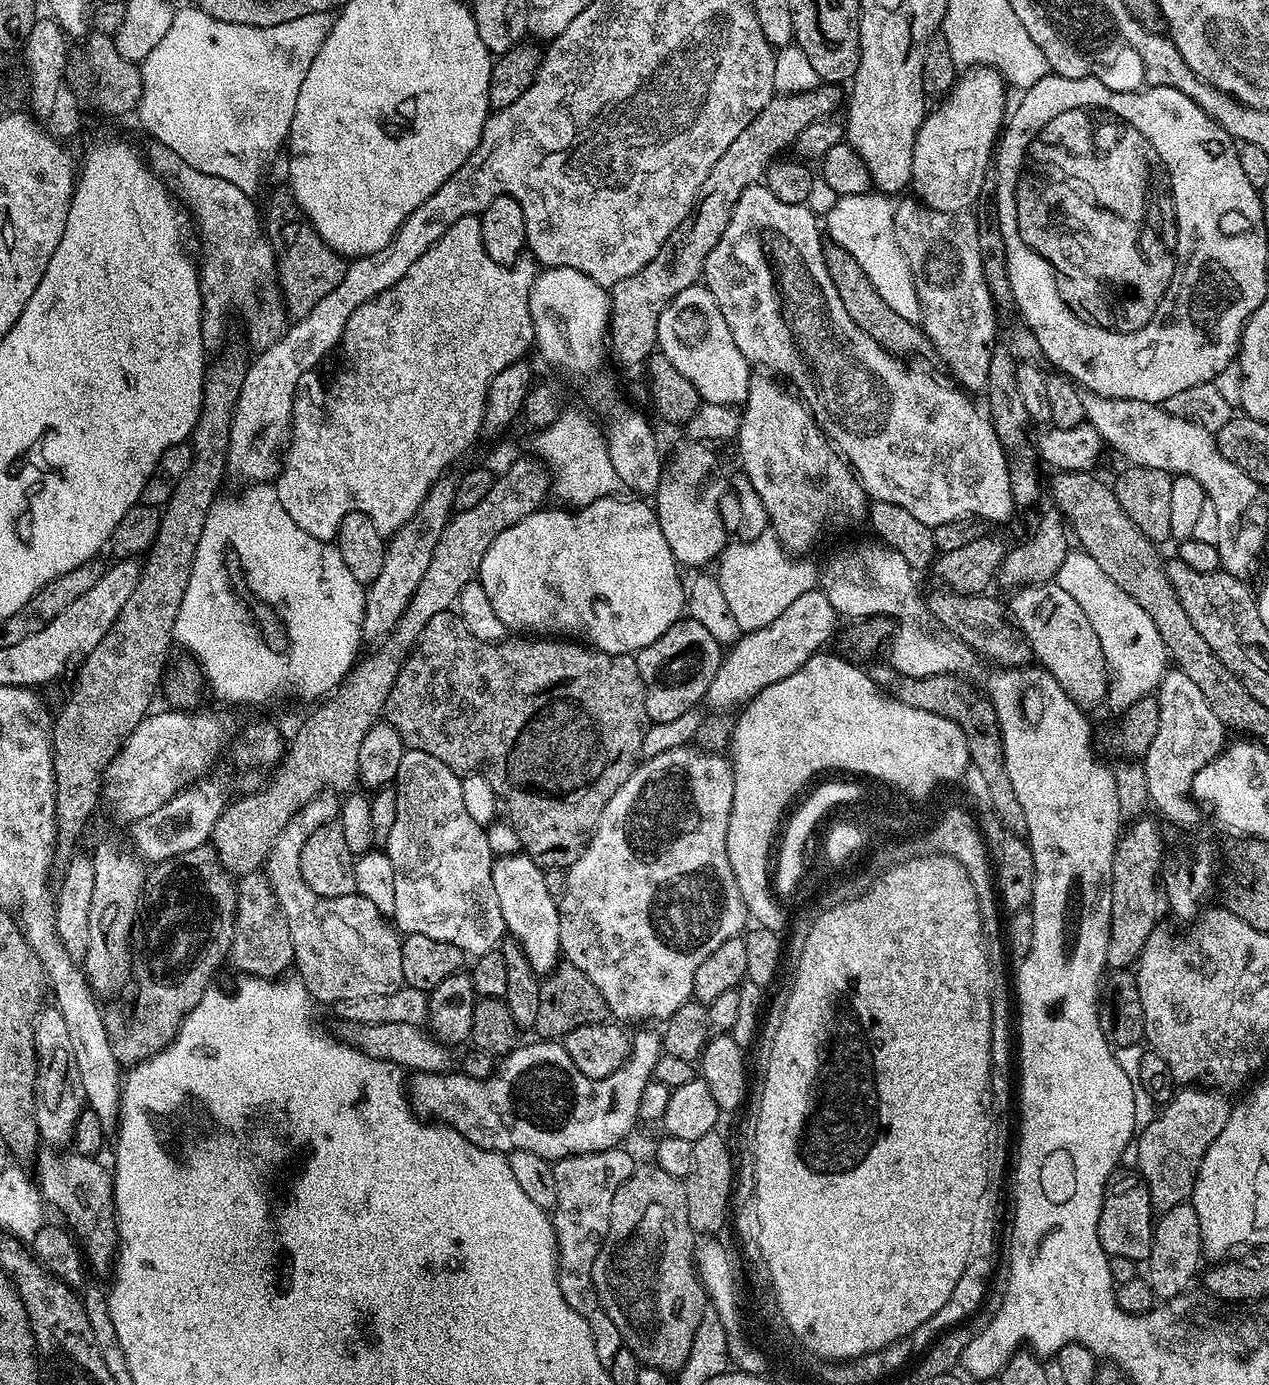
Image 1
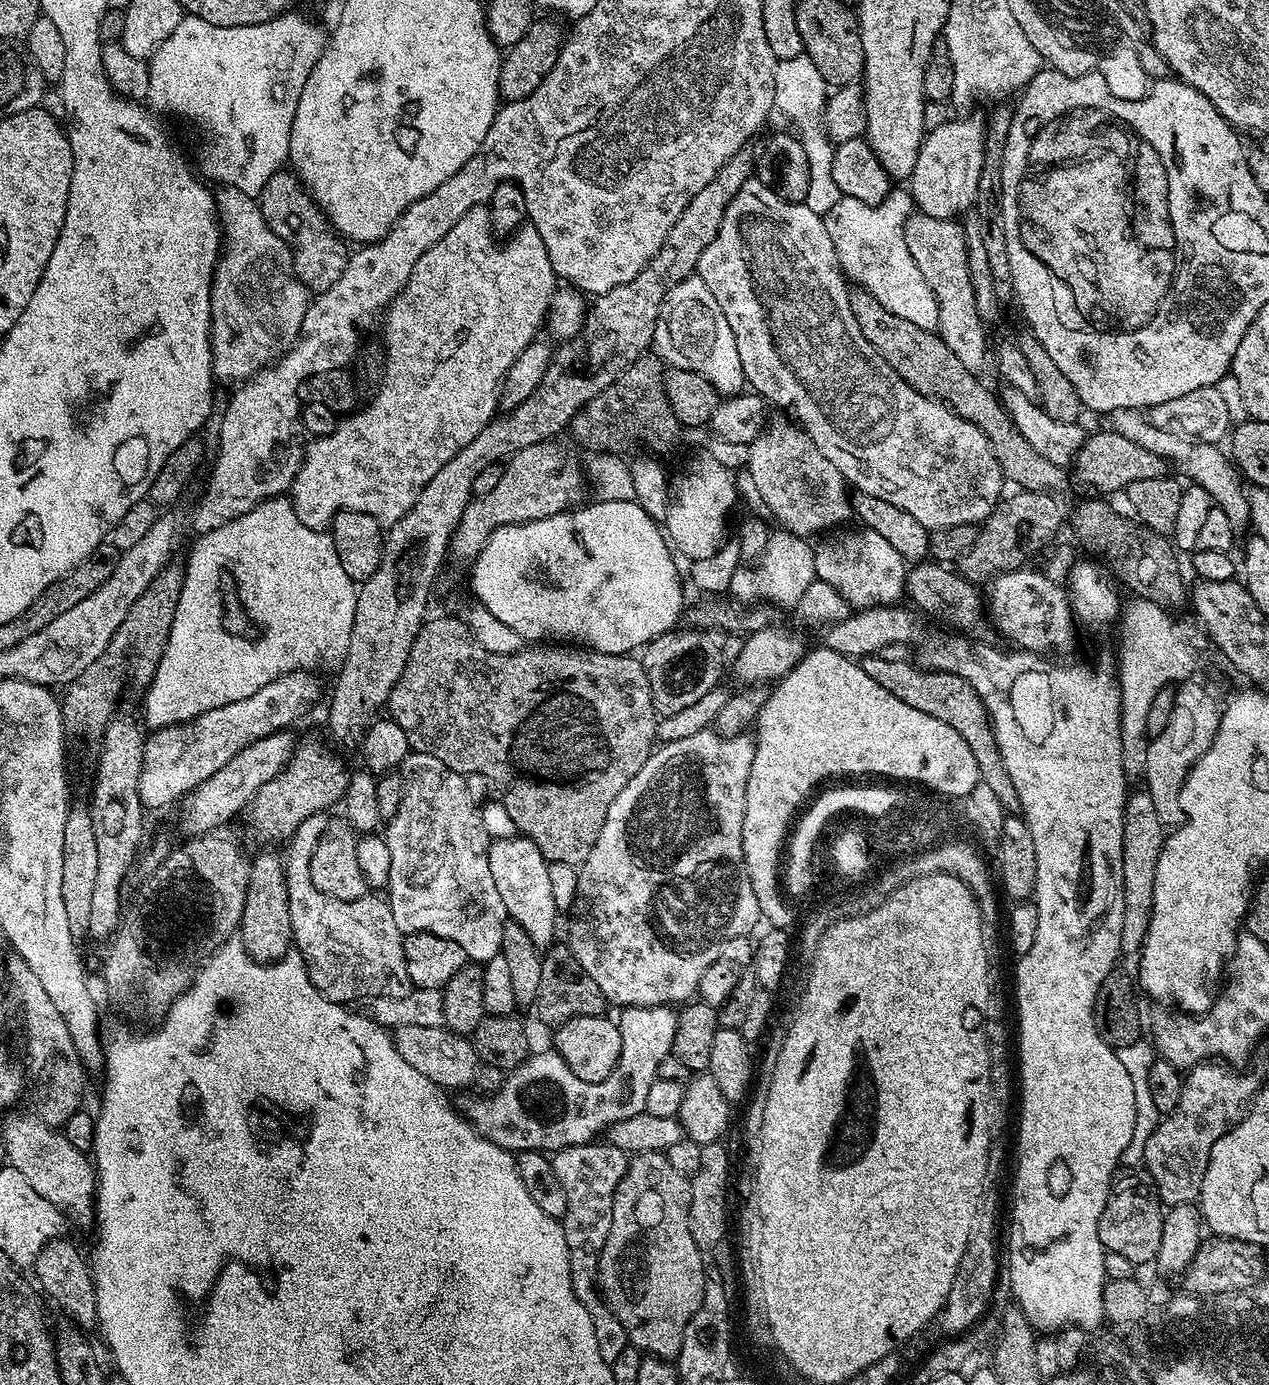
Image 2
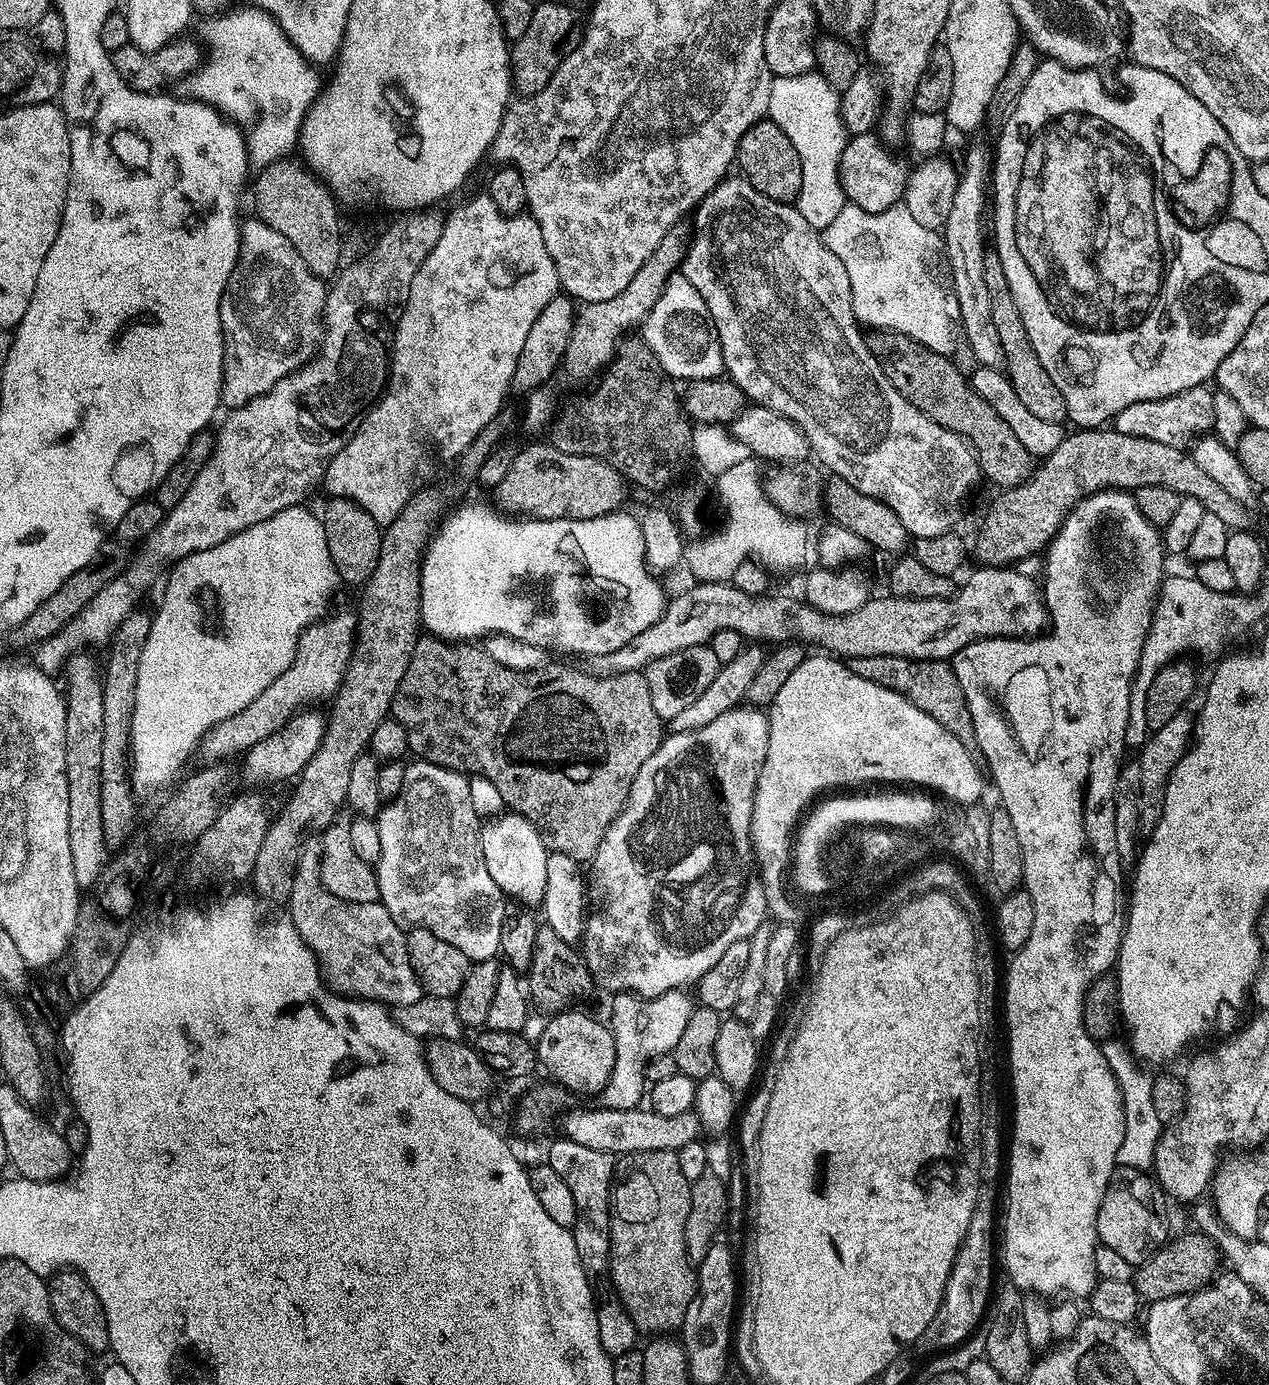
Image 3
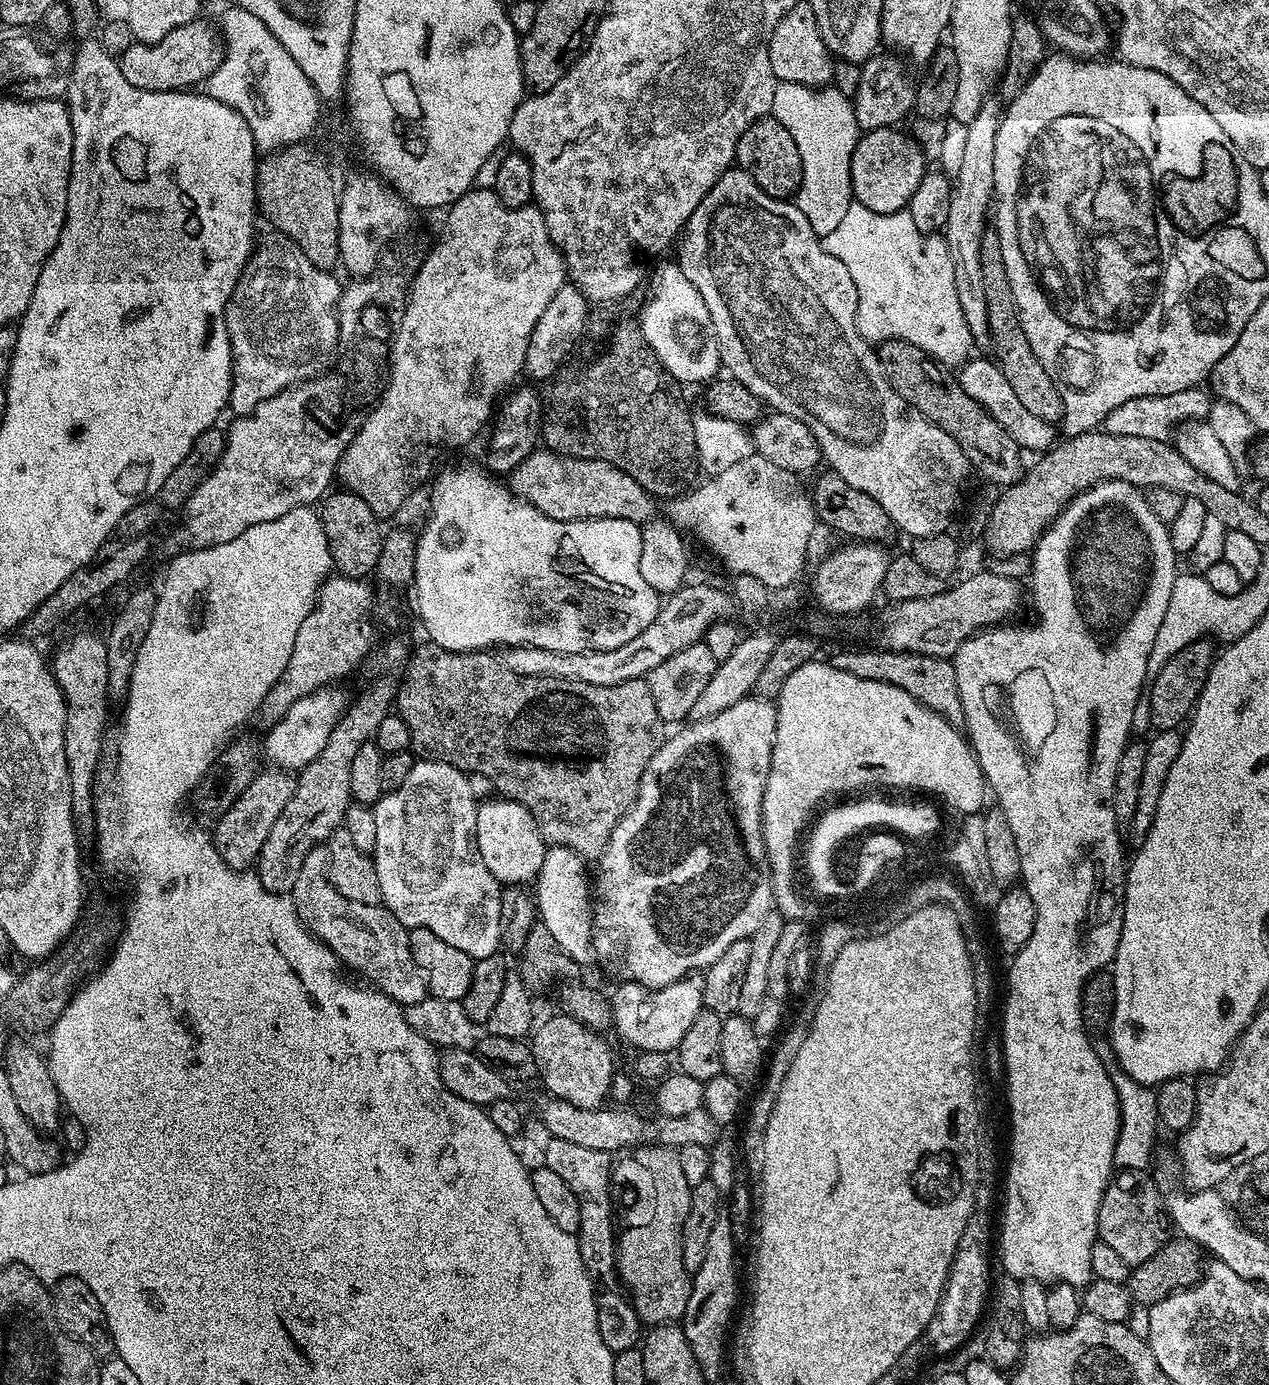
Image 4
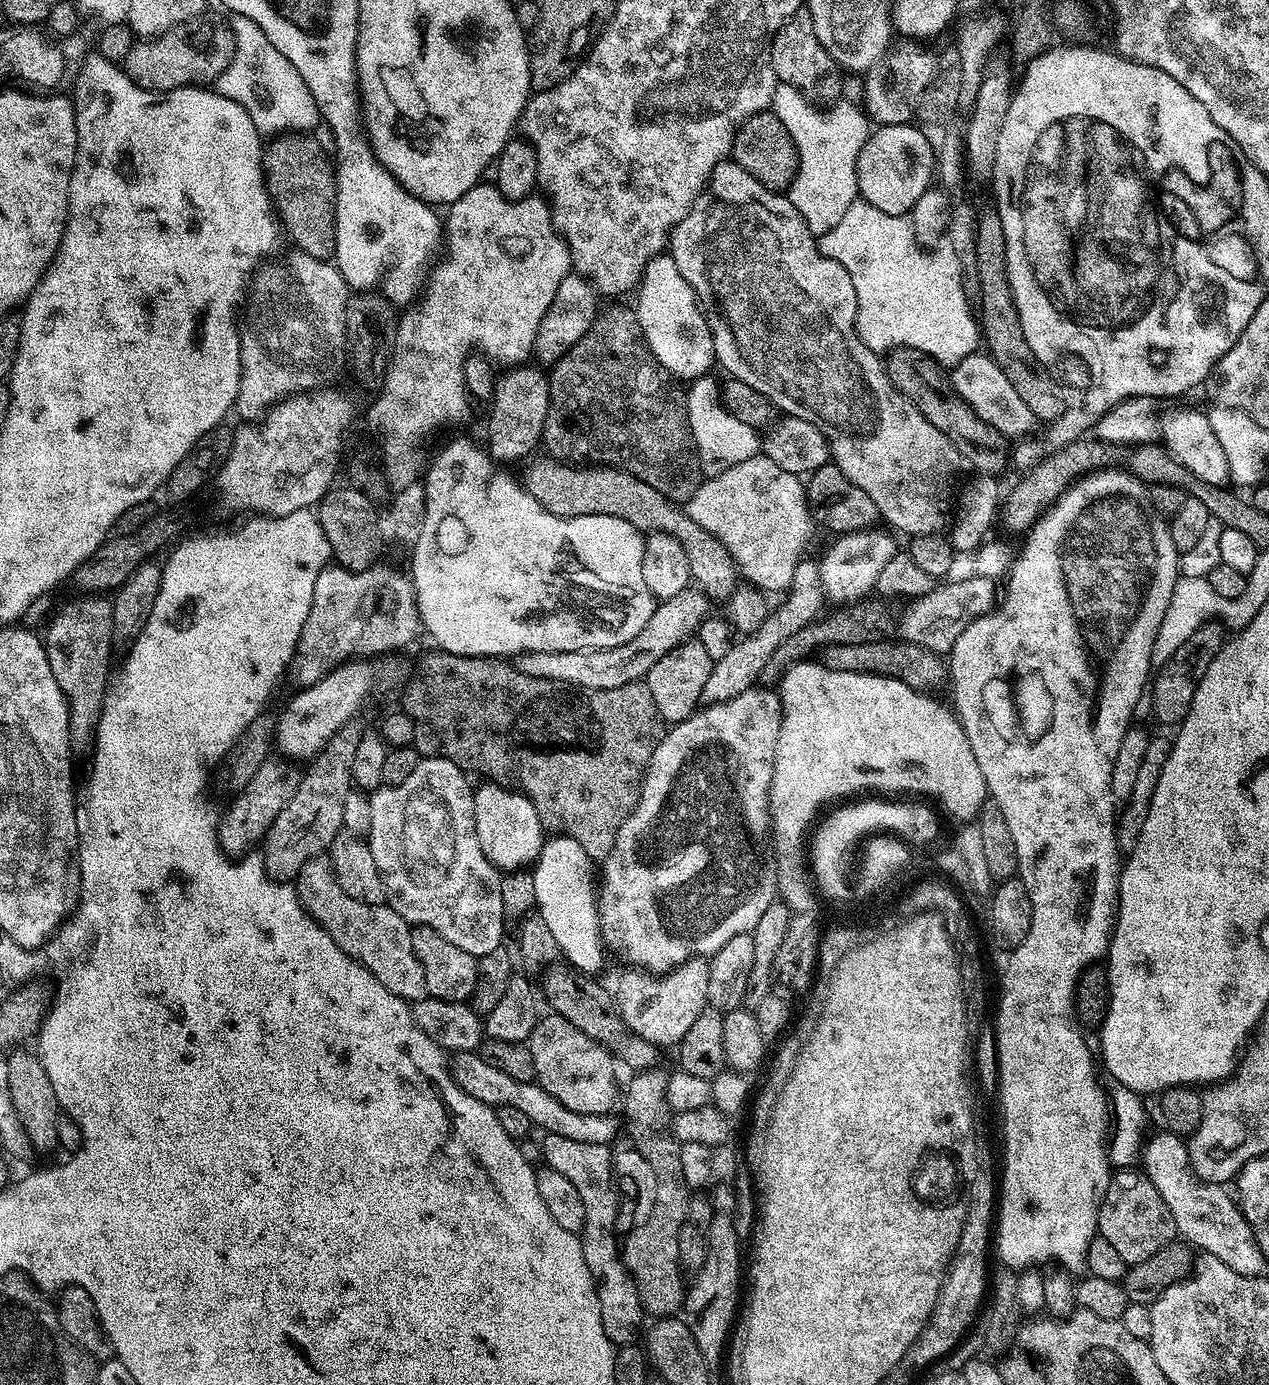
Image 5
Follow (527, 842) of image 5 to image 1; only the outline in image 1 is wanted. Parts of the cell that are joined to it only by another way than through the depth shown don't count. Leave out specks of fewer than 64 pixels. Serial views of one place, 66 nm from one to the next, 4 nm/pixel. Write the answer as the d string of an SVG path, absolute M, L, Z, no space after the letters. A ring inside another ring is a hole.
M523 854L499 857L492 866L494 894L498 894L498 902L502 906L507 935L519 942L526 954L526 962L537 970L555 969L562 960L560 909L557 897L547 888L545 873L545 869L539 868Z

